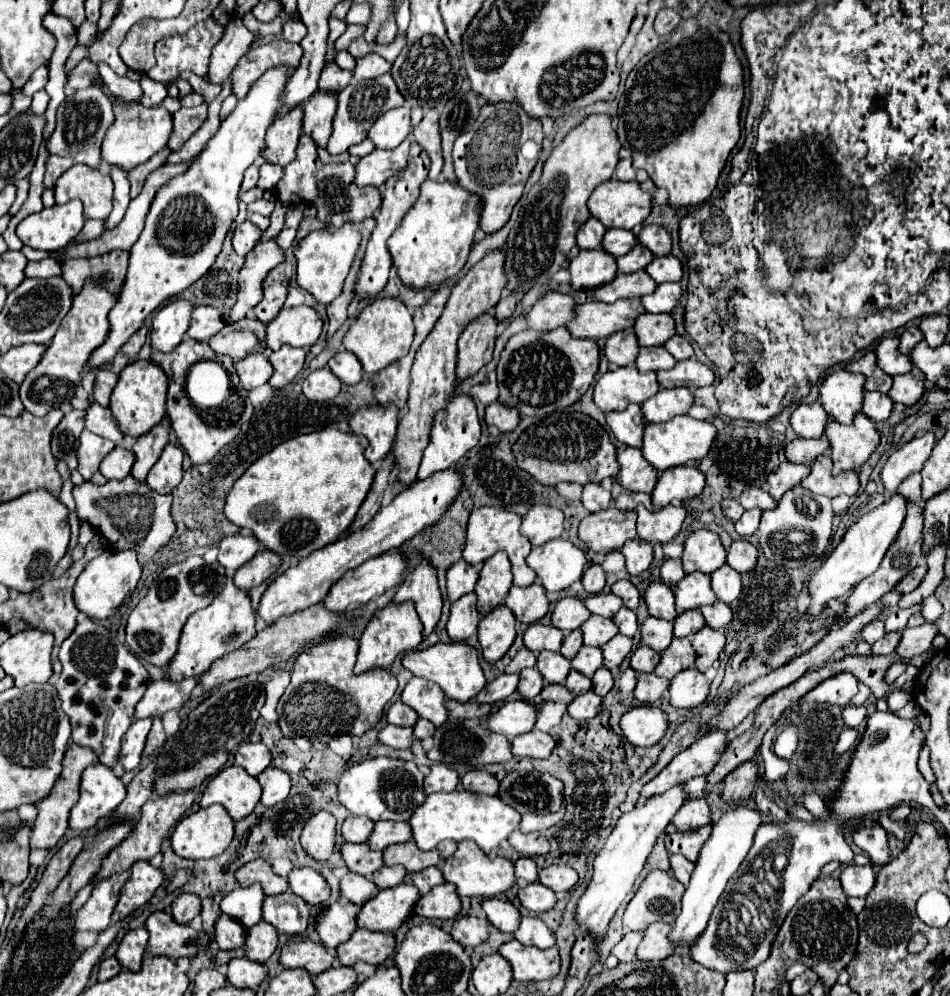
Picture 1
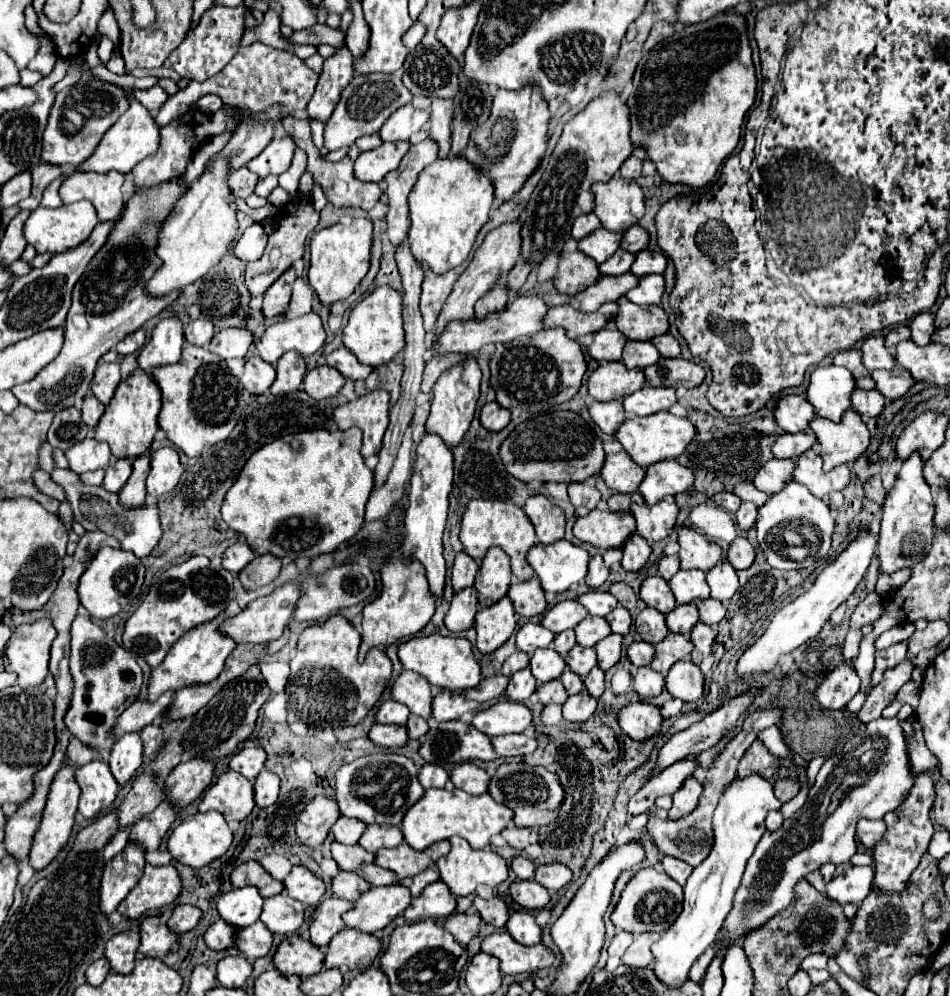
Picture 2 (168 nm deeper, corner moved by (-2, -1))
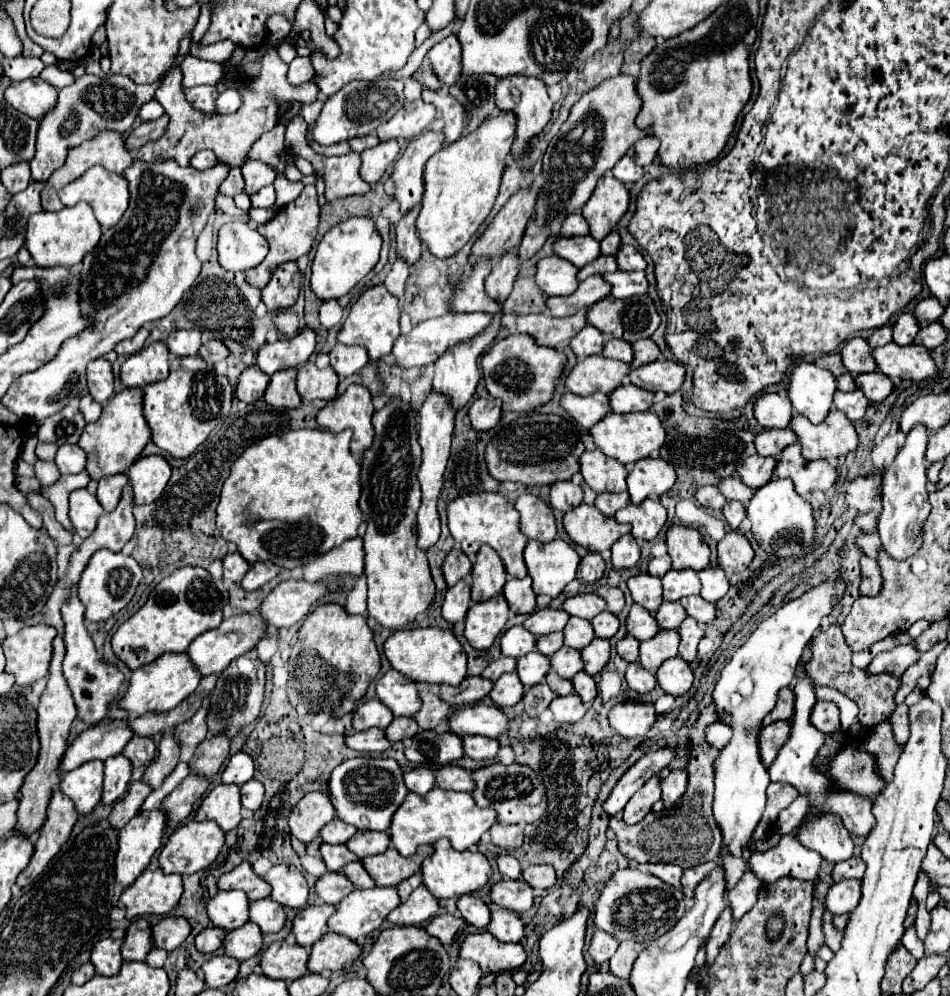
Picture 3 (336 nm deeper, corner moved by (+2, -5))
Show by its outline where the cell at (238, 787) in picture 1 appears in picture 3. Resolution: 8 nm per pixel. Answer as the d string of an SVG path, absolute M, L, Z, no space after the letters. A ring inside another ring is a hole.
M217 785L211 789L195 815L195 821L215 821L225 833L235 829L241 821L241 801L239 801L239 787L237 785Z

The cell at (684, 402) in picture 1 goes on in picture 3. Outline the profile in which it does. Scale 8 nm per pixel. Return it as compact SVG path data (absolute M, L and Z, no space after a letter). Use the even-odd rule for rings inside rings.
M631 383L619 385L611 395L609 395L609 405L613 413L633 413L633 411L647 411L651 407L653 393L639 389Z

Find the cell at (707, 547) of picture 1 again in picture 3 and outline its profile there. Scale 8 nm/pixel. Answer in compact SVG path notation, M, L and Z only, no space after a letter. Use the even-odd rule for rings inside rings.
M671 525L667 529L667 553L673 559L673 569L701 571L709 565L709 545L693 527Z

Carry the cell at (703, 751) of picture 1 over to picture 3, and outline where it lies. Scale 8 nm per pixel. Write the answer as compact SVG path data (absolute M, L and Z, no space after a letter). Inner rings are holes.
M653 777L651 781L647 781L631 799L629 803L625 805L623 809L623 821L633 825L633 823L639 823L649 811L651 811L651 805L655 801L661 799L661 787L659 787L659 777Z

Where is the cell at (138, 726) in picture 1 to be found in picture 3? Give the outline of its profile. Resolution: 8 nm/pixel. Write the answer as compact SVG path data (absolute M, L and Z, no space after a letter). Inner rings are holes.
M123 755L109 757L105 761L105 787L103 787L101 803L109 805L115 803L119 797L123 797L129 779L131 779L131 761L127 761L127 757Z

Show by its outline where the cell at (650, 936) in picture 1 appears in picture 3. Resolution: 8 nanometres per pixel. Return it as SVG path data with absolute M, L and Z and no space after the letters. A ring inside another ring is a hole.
M623 941L619 945L619 949L615 951L615 955L609 959L609 971L615 977L627 979L631 973L631 965L637 959L637 955L643 951L643 943L637 941Z

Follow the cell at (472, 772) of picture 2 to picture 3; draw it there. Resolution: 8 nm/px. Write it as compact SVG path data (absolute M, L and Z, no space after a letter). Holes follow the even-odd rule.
M443 765L435 773L437 787L447 789L447 791L473 791L475 783L471 777L471 771L459 767L459 765Z

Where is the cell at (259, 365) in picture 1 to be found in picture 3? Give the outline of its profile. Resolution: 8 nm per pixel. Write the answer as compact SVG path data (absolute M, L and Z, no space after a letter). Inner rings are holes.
M249 367L239 375L239 383L237 383L237 389L235 389L237 399L245 401L245 403L259 401L259 399L263 399L267 385L269 385L269 375L265 375L259 369Z

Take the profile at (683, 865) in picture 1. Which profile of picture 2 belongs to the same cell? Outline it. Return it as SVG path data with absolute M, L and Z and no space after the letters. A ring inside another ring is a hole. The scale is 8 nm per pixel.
M663 857L663 859L661 859L661 867L663 867L663 871L665 871L669 877L673 877L679 885L685 885L687 877L689 877L691 871L693 871L691 865L687 865L685 861L675 859L675 857Z

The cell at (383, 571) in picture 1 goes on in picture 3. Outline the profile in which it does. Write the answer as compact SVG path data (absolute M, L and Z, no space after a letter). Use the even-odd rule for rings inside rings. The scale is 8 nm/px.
M283 581L279 583L259 605L259 613L265 623L281 629L291 627L303 621L313 603L327 593L327 587L321 583L307 583L307 581Z

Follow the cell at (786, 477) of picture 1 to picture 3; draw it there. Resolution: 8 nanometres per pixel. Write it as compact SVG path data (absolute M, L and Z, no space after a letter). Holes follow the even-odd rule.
M753 455L747 457L743 463L737 465L737 473L741 477L741 481L751 487L751 489L759 489L761 485L765 485L775 471L775 457L761 457L761 455Z

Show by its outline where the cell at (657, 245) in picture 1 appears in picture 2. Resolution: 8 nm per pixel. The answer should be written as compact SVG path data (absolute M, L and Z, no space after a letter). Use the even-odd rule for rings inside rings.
M631 225L623 233L621 247L627 249L629 253L639 253L641 249L647 249L649 247L649 233L643 227L639 227L639 225Z

